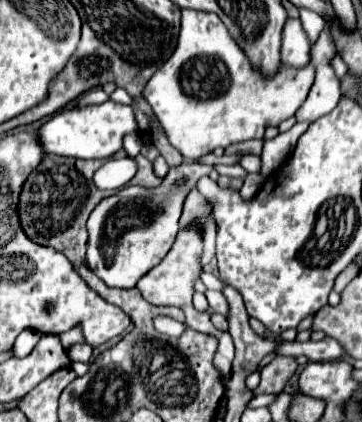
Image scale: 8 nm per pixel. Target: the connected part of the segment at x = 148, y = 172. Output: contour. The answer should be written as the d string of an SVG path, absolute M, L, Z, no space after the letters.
M137 155L135 161L137 161L137 173L135 173L135 177L131 179L131 183L133 183L133 185L145 185L145 187L155 187L155 185L159 185L161 179L153 175L153 163L147 161L147 159L141 157L141 155Z

